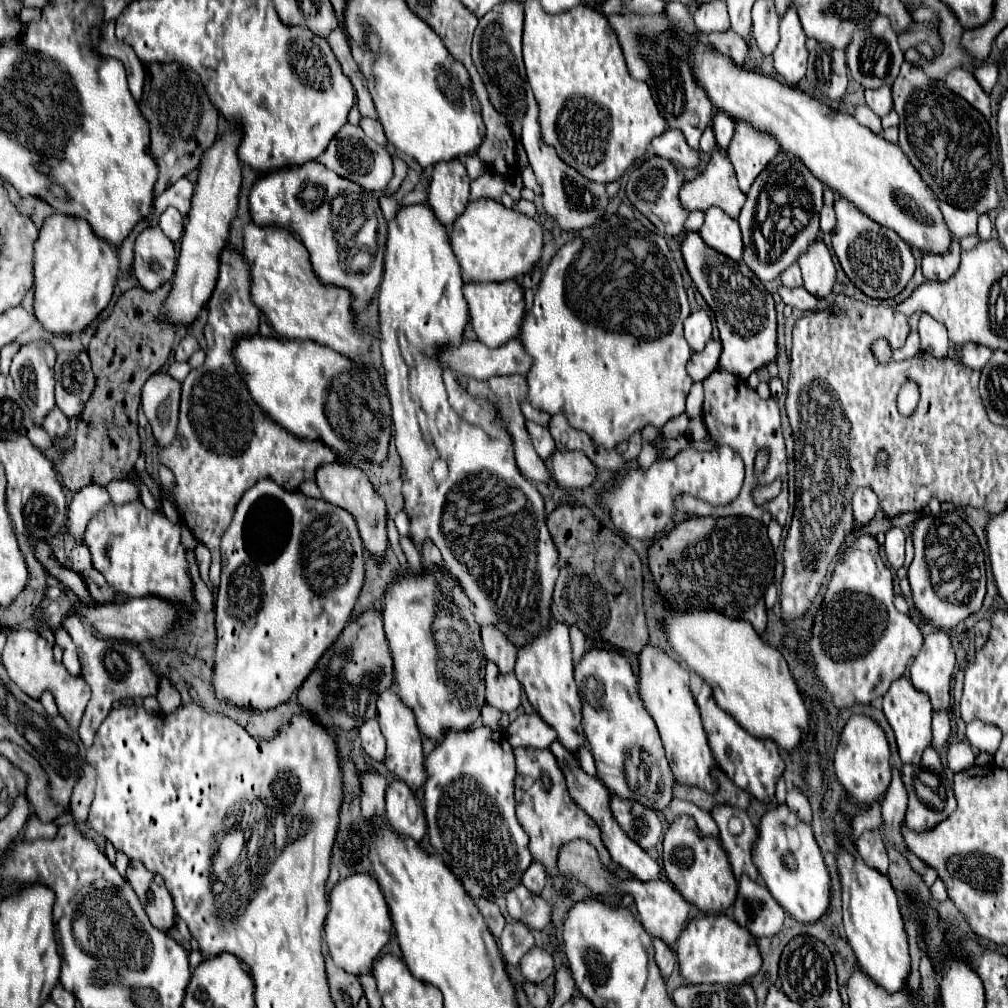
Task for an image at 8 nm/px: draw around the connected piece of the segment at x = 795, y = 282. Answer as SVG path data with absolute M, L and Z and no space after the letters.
M793 263L789 269L785 269L785 273L781 273L781 281L783 281L785 287L799 287L799 285L803 285L799 265Z

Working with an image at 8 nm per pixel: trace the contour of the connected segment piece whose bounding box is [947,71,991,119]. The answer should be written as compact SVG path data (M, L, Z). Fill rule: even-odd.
M951 71L947 75L947 87L961 95L965 101L969 101L973 107L977 107L987 119L991 117L991 107L989 107L989 95L983 91L979 81L975 79L973 73L955 73Z

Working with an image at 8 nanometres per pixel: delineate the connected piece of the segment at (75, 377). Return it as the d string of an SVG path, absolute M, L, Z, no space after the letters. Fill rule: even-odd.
M59 353L55 363L55 381L57 405L67 417L79 417L95 387L89 353Z

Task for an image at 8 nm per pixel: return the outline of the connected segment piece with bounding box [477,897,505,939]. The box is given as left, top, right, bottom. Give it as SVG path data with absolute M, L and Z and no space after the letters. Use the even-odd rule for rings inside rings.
M485 897L477 899L477 907L479 907L481 915L485 917L485 921L487 921L489 931L493 933L493 937L495 937L495 939L499 939L499 937L501 937L501 933L503 933L503 927L505 927L505 917L501 915L499 907L497 907L495 903L487 901Z

